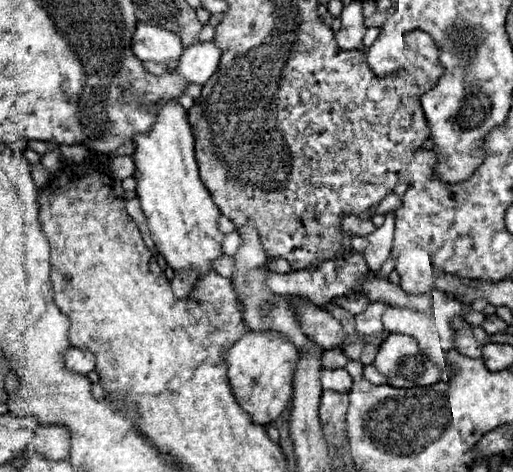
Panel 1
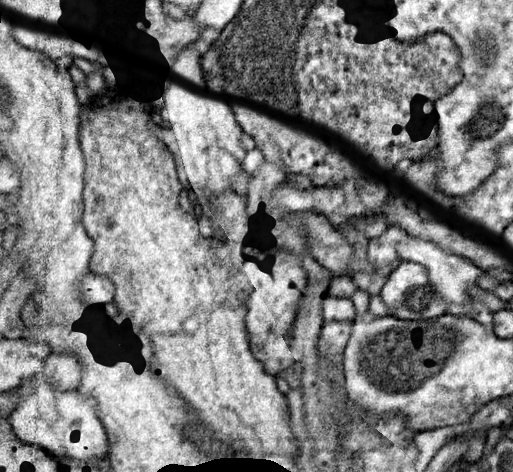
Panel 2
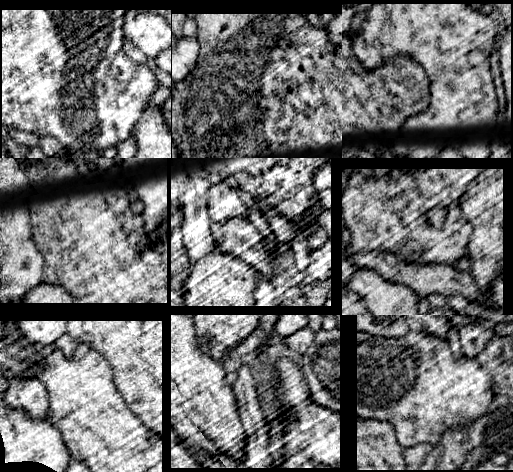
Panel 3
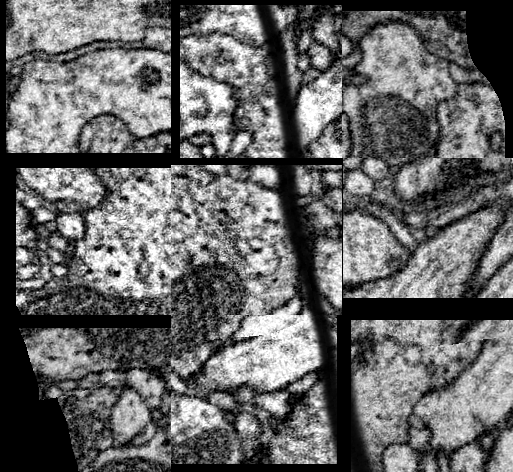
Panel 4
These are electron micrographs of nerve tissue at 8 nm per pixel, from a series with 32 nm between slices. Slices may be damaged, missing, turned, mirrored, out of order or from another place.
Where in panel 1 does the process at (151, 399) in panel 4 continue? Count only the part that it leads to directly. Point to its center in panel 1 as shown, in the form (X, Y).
(200, 60)

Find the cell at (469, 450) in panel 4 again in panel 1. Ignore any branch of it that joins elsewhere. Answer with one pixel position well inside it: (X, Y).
(51, 443)

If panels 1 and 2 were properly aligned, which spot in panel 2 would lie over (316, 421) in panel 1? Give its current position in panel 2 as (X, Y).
(314, 353)

